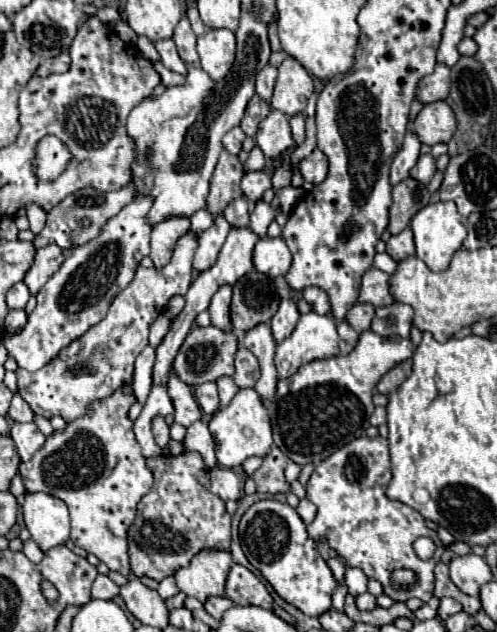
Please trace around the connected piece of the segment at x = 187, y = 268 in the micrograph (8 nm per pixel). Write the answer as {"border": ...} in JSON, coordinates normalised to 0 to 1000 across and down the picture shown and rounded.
{"border":[[[392,367],[368,370],[352,386],[344,415],[316,427],[316,424],[276,424],[268,446],[227,475],[215,500],[179,519],[159,538],[143,541],[135,551],[119,557],[95,579],[74,589],[58,589],[34,582],[34,608],[38,623],[62,642],[70,655],[91,661],[123,658],[131,668],[143,668],[171,655],[179,636],[215,630],[235,614],[260,611],[268,601],[268,573],[280,557],[296,547],[296,528],[304,509],[320,500],[324,484],[332,487],[348,468],[372,468],[388,437],[388,405],[400,389],[400,373]]]}

